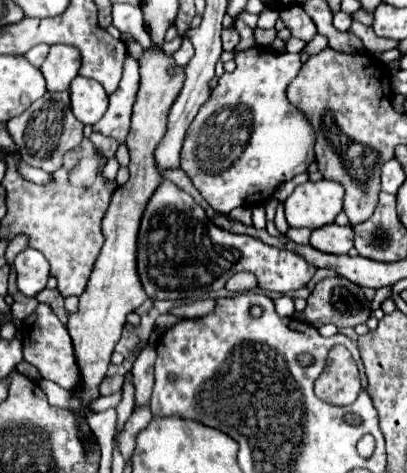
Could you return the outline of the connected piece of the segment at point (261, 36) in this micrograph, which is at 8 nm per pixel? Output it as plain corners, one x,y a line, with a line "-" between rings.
256,28
256,30
254,30
254,40
256,40
258,46
268,46
268,44
276,38
276,34
278,34
276,28
270,28
270,30
260,30
260,28

